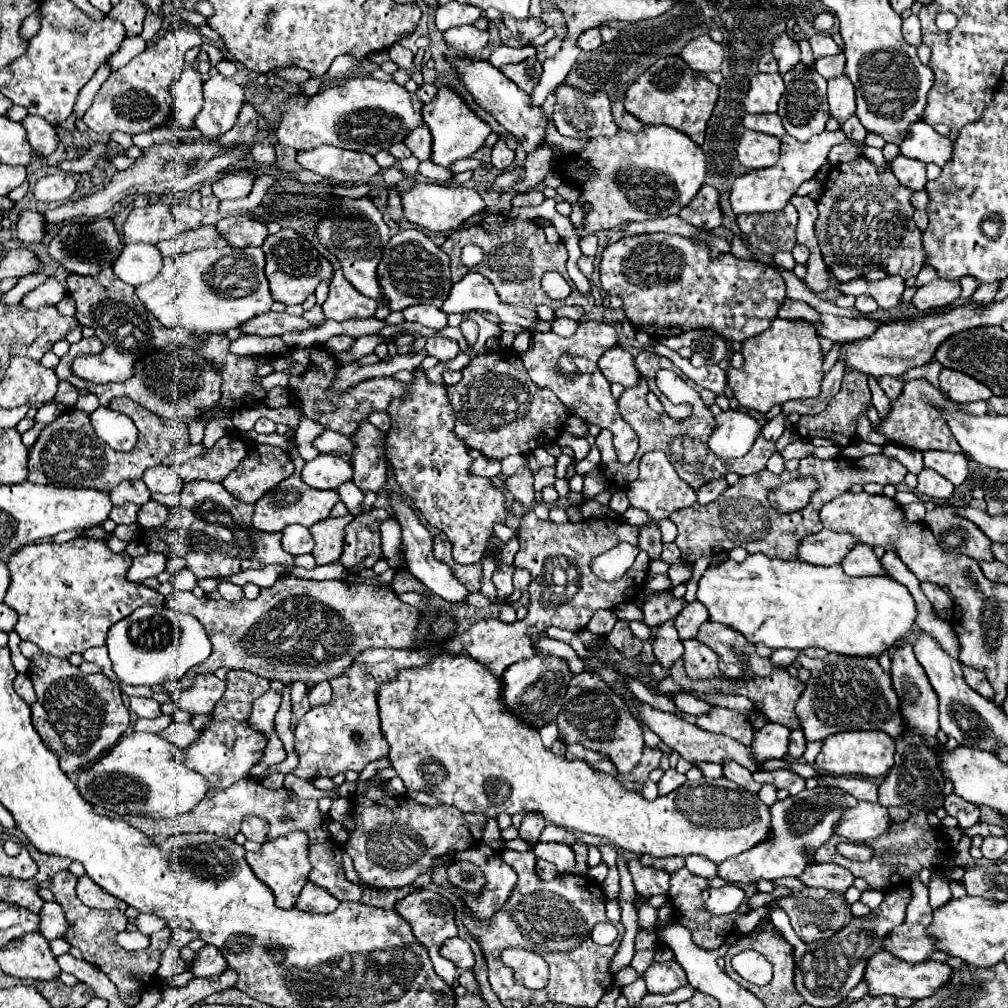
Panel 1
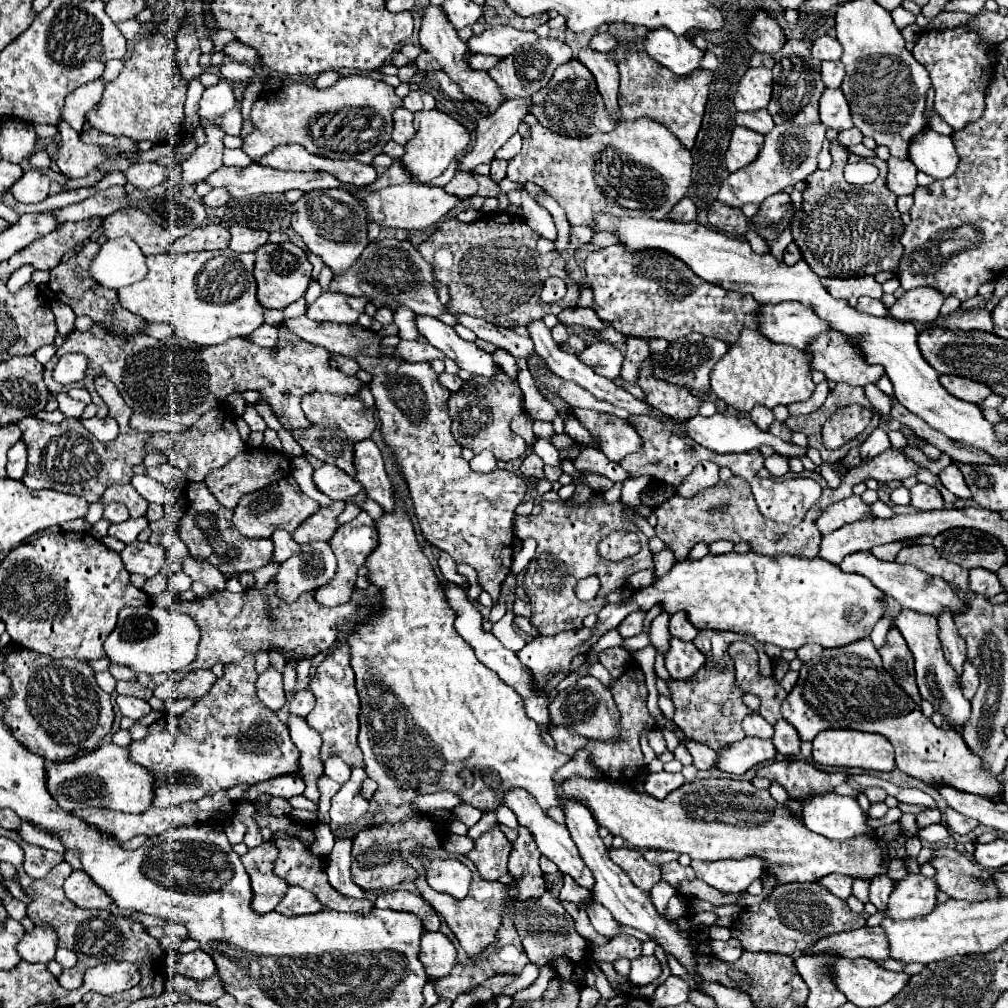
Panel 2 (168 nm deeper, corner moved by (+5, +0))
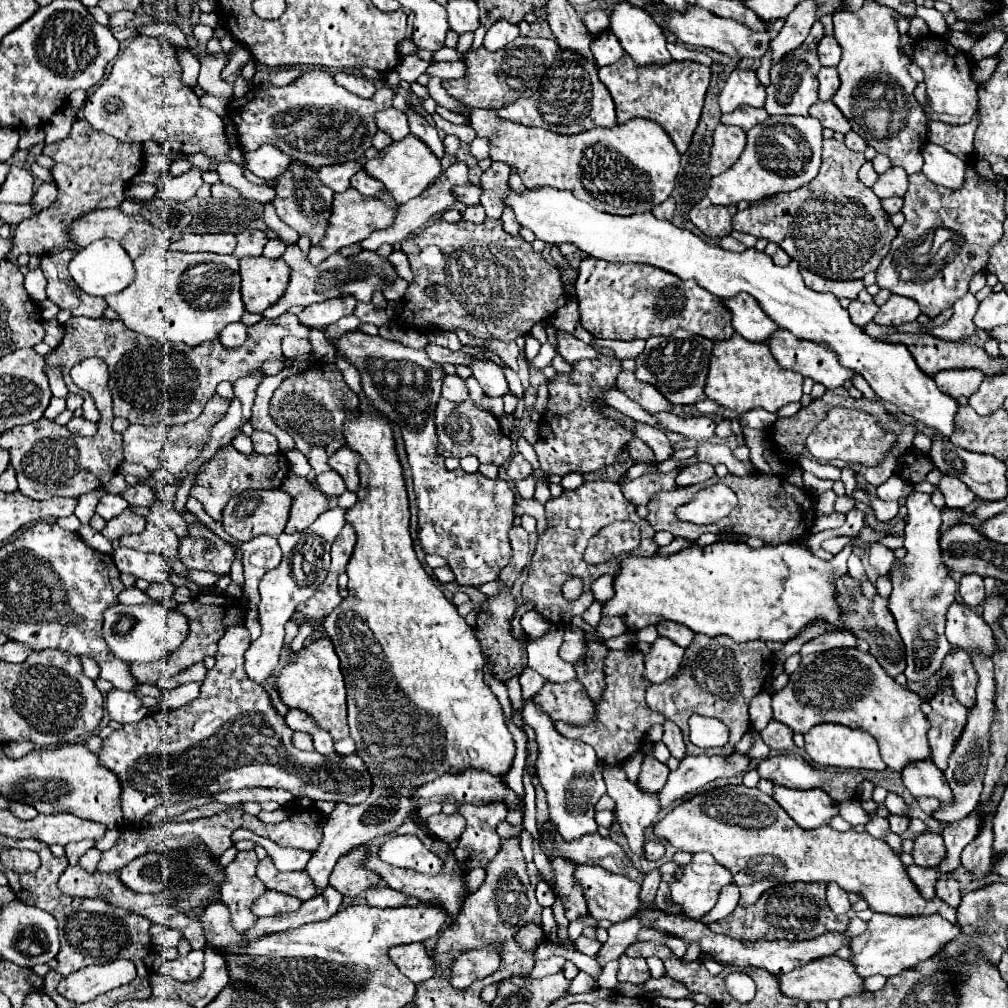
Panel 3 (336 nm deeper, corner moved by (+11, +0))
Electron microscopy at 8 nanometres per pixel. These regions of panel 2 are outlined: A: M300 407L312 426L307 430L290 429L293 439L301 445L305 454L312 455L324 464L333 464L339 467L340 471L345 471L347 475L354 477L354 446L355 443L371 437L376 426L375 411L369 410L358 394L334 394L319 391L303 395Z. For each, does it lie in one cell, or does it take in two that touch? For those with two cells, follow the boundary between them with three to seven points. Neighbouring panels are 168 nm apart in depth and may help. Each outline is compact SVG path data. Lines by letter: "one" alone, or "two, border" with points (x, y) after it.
A: one

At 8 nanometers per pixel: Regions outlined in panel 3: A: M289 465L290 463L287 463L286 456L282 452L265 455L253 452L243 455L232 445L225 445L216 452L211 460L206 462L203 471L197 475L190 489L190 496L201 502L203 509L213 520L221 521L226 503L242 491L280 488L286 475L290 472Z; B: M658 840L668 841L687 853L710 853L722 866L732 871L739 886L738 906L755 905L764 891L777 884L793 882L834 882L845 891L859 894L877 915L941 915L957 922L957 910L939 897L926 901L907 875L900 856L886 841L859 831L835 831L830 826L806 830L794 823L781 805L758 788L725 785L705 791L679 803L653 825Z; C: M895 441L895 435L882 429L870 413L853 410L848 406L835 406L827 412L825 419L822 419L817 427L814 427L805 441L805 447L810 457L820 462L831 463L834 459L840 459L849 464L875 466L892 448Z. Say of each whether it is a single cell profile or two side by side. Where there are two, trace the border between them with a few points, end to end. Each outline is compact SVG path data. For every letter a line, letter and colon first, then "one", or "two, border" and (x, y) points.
A: one
B: one
C: one

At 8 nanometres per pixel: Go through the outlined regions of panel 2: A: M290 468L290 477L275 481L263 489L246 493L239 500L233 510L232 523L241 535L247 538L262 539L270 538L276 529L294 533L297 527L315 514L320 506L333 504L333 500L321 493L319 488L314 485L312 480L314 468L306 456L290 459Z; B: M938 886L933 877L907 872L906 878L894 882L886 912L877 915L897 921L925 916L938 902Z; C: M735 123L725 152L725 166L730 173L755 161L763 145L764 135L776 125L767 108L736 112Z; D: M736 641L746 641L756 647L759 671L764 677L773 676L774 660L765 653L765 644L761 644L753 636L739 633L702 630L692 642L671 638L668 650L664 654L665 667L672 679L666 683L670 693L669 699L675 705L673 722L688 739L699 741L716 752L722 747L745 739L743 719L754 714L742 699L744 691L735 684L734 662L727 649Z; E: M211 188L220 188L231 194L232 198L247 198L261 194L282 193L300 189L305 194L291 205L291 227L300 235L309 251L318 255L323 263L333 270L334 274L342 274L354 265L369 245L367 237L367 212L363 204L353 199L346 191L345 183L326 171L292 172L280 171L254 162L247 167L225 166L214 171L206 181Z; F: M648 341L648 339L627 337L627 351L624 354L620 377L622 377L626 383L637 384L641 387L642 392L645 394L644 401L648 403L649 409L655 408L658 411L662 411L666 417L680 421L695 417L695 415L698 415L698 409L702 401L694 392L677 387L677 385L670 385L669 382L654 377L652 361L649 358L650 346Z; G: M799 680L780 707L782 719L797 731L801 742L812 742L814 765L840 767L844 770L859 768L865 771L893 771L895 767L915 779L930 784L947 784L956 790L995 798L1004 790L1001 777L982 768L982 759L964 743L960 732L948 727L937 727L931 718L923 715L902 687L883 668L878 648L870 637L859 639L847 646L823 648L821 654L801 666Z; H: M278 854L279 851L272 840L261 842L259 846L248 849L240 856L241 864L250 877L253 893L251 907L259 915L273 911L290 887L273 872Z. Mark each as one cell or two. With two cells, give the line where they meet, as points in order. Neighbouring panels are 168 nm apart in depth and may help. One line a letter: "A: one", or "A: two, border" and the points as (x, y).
A: two, border (290, 476), (308, 496), (320, 505)
B: one
C: two, border (736, 126), (746, 126), (763, 136)
D: two, border (691, 642), (704, 657), (704, 662), (686, 679), (672, 680)
E: two, border (343, 188), (315, 188), (305, 192)
F: two, border (648, 358), (638, 367), (637, 383)
G: two, border (812, 741), (821, 730), (827, 728), (851, 728), (882, 734), (893, 748), (896, 766)
H: one

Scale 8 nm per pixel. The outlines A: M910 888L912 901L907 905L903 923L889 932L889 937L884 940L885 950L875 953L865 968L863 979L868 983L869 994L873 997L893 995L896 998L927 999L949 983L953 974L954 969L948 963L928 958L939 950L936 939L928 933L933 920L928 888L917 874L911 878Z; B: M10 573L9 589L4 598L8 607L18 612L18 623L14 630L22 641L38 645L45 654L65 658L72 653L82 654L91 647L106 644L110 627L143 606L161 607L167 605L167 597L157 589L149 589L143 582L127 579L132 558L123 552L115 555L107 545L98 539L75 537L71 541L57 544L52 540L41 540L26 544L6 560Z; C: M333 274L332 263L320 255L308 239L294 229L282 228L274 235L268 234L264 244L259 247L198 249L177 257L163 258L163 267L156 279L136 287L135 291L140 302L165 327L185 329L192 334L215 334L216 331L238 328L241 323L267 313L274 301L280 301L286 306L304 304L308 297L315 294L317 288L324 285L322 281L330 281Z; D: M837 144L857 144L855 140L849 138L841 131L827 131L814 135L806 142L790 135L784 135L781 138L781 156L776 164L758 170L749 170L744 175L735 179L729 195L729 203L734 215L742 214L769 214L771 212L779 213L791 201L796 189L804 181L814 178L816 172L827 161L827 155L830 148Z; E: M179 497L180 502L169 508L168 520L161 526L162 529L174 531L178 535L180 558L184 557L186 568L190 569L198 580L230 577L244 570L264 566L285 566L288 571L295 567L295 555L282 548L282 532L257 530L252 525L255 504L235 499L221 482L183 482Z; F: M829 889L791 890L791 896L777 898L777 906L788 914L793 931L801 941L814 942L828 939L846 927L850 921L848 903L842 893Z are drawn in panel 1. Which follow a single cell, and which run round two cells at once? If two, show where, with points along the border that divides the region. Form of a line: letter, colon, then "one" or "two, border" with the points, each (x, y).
A: two, border (885, 950), (905, 961), (918, 962), (928, 959)
B: one
C: two, border (261, 246), (264, 253), (264, 274), (271, 296), (275, 300)
D: one
E: one
F: one

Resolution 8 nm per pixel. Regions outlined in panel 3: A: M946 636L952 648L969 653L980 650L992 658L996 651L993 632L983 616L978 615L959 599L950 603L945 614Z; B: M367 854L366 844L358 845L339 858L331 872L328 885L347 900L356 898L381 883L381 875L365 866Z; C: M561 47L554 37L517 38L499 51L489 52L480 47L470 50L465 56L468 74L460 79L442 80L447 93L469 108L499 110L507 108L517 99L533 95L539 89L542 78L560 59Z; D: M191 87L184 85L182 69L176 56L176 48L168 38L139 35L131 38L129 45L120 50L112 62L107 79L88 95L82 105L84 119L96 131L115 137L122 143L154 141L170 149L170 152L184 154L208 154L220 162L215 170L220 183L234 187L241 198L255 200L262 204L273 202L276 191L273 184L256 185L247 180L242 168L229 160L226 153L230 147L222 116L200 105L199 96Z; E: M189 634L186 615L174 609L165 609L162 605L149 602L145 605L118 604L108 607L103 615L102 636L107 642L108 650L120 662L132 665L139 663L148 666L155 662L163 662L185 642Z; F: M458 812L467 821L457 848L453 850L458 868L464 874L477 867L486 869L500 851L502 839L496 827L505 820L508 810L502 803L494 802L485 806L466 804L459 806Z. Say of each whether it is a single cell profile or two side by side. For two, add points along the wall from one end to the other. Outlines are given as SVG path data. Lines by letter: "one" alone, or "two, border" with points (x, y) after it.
A: one
B: one
C: one
D: one
E: one
F: one

